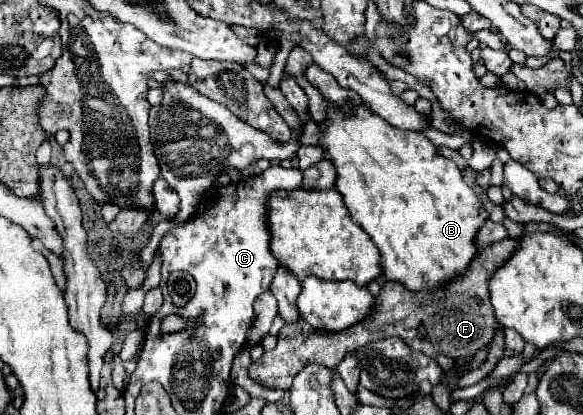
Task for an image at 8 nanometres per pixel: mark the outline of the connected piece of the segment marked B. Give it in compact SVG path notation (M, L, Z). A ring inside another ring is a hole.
M366 106L328 110L328 118L320 126L324 158L328 158L338 172L336 190L344 196L352 220L356 220L356 224L368 232L376 248L380 248L384 278L404 284L410 292L436 292L452 284L452 280L458 280L478 256L476 234L488 220L488 212L472 188L464 184L458 166L440 156L436 146L420 132L392 128Z

